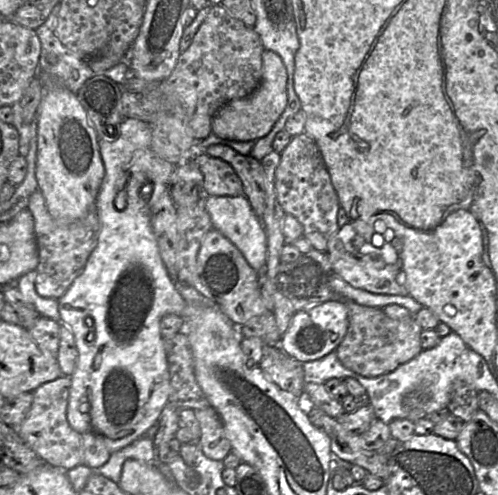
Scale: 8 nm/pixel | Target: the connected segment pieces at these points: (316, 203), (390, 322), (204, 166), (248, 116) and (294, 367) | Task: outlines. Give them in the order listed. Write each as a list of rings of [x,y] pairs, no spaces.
[[[304,132],[292,137],[280,154],[275,180],[279,204],[286,214],[294,216],[302,224],[303,237],[312,247],[327,253],[329,240],[339,230],[337,215],[340,204],[321,152],[314,140]]]
[[[345,300],[348,307],[348,329],[335,349],[340,362],[347,369],[368,378],[378,377],[396,370],[421,351],[421,326],[414,317],[403,320],[389,318],[381,308],[362,306]]]
[[[196,153],[194,161],[201,170],[205,196],[243,196],[243,184],[232,166],[206,153]]]
[[[264,49],[262,53],[262,79],[256,91],[249,97],[231,100],[215,113],[212,133],[224,140],[237,142],[256,141],[266,136],[287,104],[287,70],[280,56]]]
[[[266,346],[259,367],[283,391],[304,398],[306,376],[303,363],[288,356],[280,346]]]

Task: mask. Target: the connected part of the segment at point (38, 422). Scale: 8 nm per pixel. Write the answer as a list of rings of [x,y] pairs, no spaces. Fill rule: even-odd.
[[[61,376],[39,386],[32,392],[33,402],[27,417],[18,428],[13,428],[44,463],[61,468],[64,471],[71,470],[74,467],[83,464],[81,434],[71,428],[67,421],[67,406],[71,385],[70,376]]]

